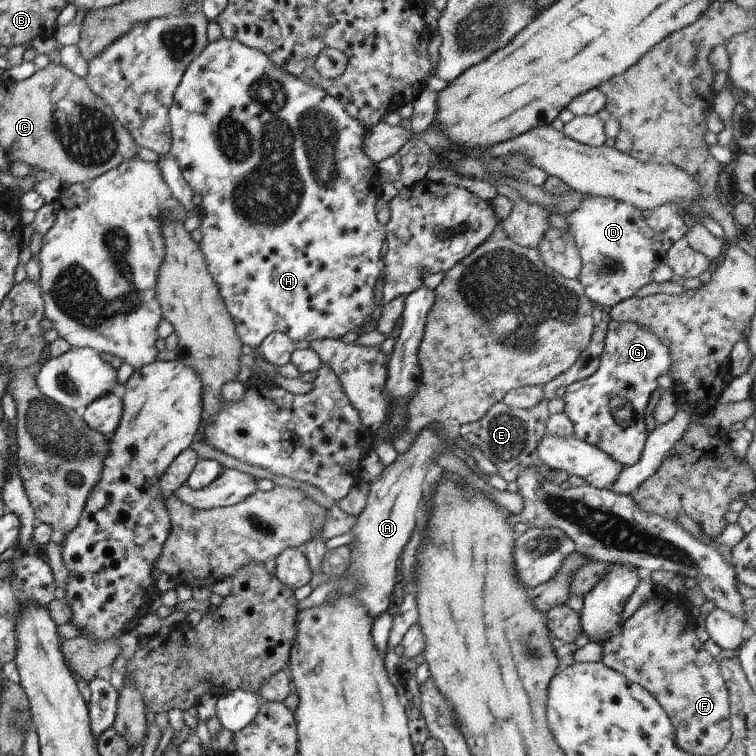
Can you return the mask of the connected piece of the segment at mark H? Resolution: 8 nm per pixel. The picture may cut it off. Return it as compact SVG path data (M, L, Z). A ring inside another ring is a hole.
M221 37L221 39L207 43L203 50L199 53L199 56L196 56L184 70L182 77L180 78L179 84L175 89L174 95L172 96L172 101L170 107L168 108L168 123L170 126L170 147L169 153L171 157L175 158L176 162L179 163L180 173L183 177L183 180L190 186L193 194L201 196L200 204L200 225L198 229L201 233L201 240L198 242L198 247L204 256L204 261L206 264L207 272L211 275L213 282L216 284L217 290L219 291L219 296L223 299L224 305L226 306L229 316L233 319L233 324L235 327L235 332L240 338L242 344L247 344L251 348L255 348L258 344L267 336L269 333L283 333L289 337L289 340L307 340L311 342L314 340L321 339L341 339L343 334L347 332L356 332L368 323L368 319L371 314L375 314L375 295L374 287L376 286L376 281L380 276L381 264L379 264L379 252L382 249L384 243L384 225L382 225L377 219L374 209L375 201L379 197L379 181L378 181L378 172L375 165L363 154L362 151L362 140L366 135L366 129L362 126L359 126L358 121L353 120L343 108L343 105L332 96L329 96L322 88L315 88L315 86L307 86L303 84L301 80L297 80L295 76L289 76L281 72L280 68L273 66L273 63L258 50L252 49L251 47L245 46L240 42L237 42L235 39L226 39Z

